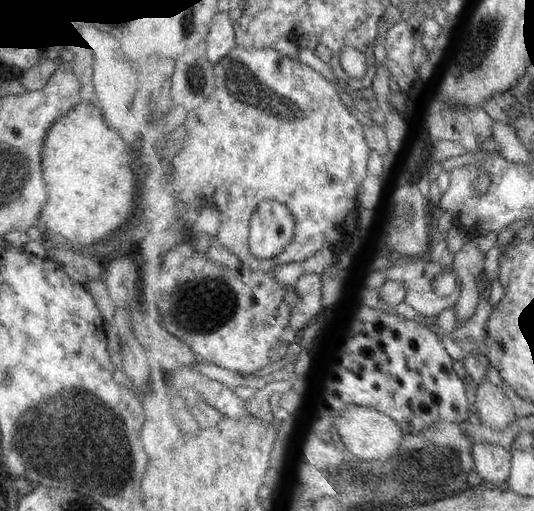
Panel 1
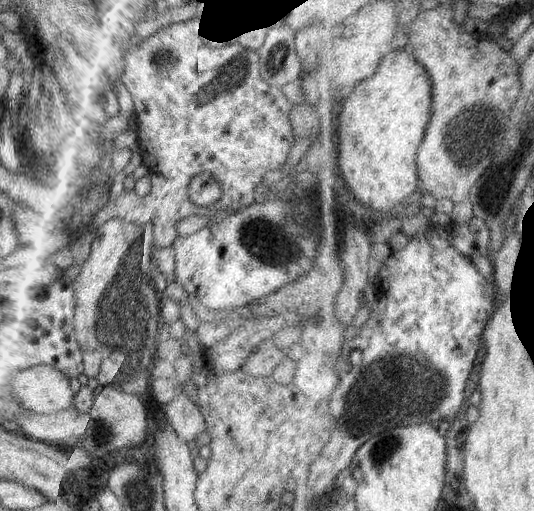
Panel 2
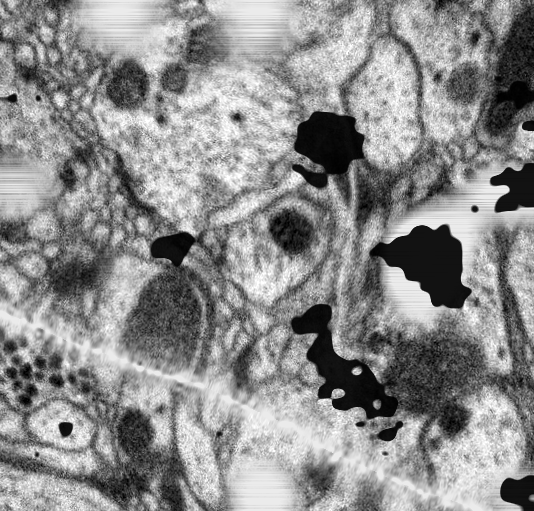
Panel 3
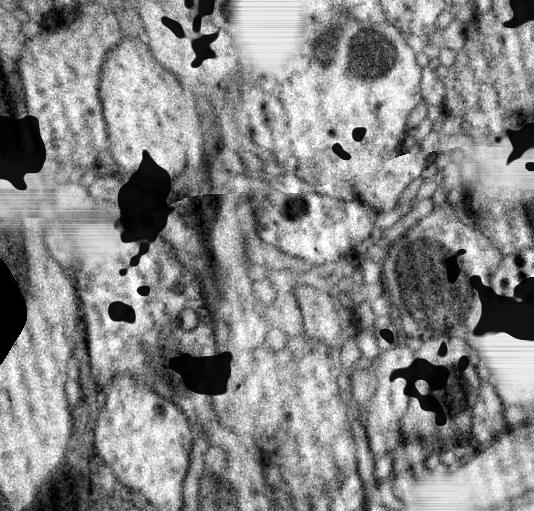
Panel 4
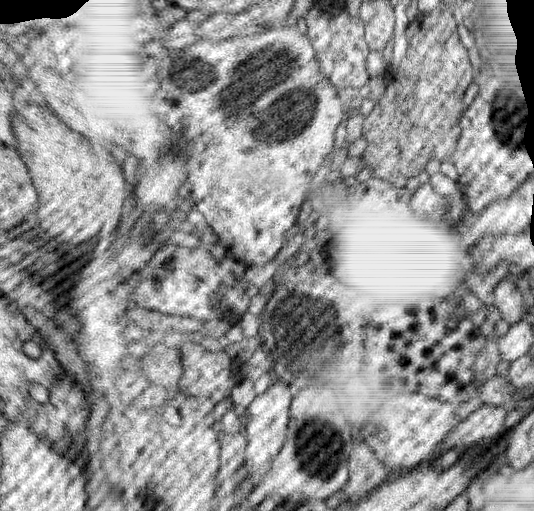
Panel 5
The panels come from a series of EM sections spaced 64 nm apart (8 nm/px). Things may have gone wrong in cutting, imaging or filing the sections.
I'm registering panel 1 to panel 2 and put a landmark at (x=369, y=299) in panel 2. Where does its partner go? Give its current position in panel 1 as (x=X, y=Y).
(x=113, y=343)

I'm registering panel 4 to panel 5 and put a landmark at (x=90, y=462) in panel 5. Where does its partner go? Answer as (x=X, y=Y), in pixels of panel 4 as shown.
(x=202, y=402)

